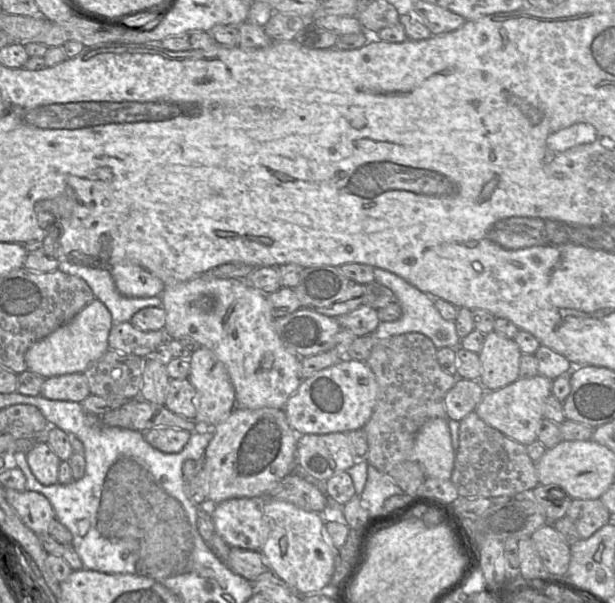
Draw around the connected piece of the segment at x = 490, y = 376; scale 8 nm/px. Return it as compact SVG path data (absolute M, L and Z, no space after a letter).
M492 331L485 335L479 353L481 376L479 382L486 391L501 389L519 378L522 352L514 339Z

